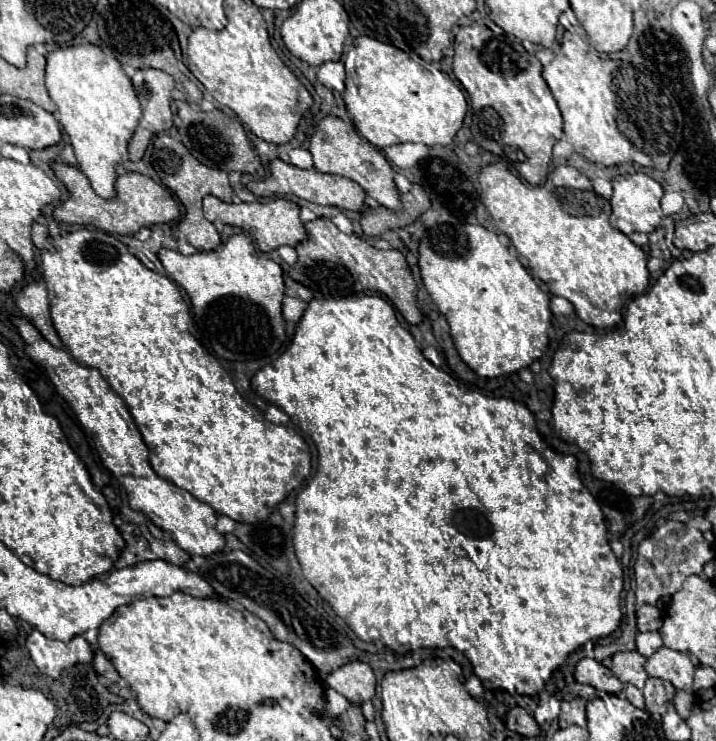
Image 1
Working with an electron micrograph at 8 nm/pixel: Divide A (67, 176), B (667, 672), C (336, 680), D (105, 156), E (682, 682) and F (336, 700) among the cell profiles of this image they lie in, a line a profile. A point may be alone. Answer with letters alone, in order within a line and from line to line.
A
B E
C
D
F

